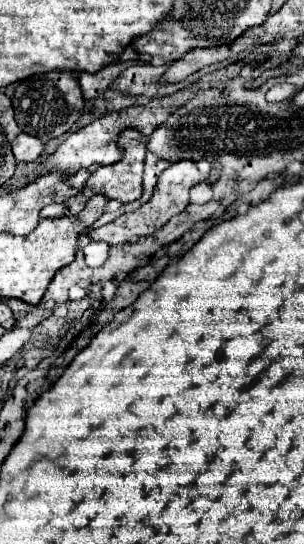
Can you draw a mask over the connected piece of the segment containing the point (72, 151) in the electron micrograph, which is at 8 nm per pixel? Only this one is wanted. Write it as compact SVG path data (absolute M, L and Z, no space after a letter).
M126 109L122 111L116 111L116 113L108 113L104 117L100 117L98 121L86 125L84 129L72 133L60 147L54 155L48 157L48 161L40 167L40 173L50 173L50 171L62 171L64 175L68 173L74 173L78 169L90 169L94 171L96 167L100 165L110 165L110 163L116 163L122 159L122 151L118 147L118 137L124 129L128 129L130 125L130 117L124 113Z

